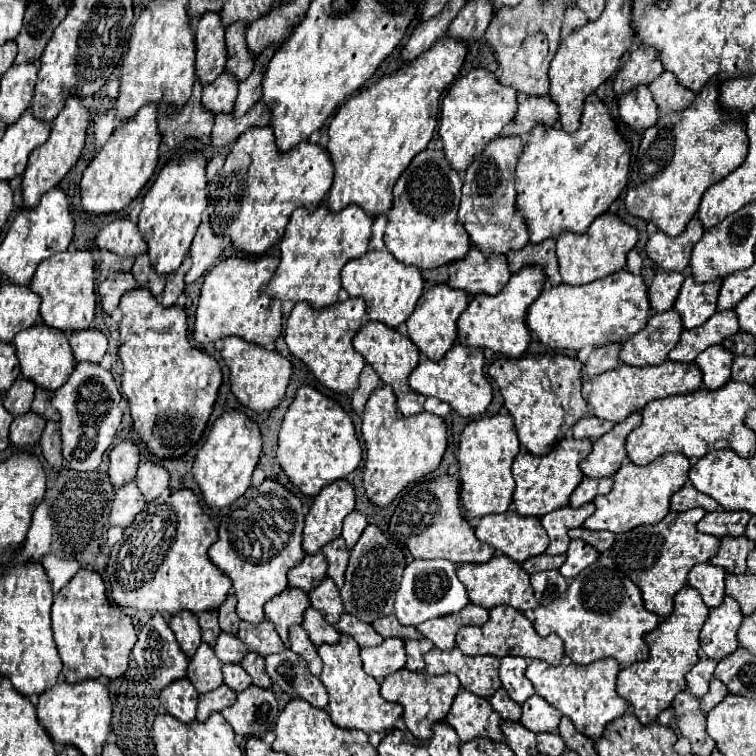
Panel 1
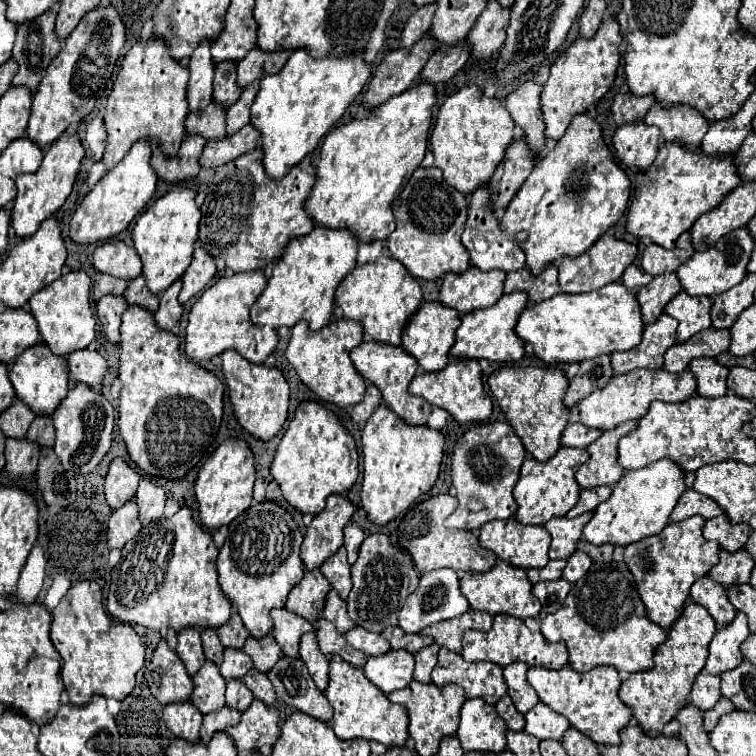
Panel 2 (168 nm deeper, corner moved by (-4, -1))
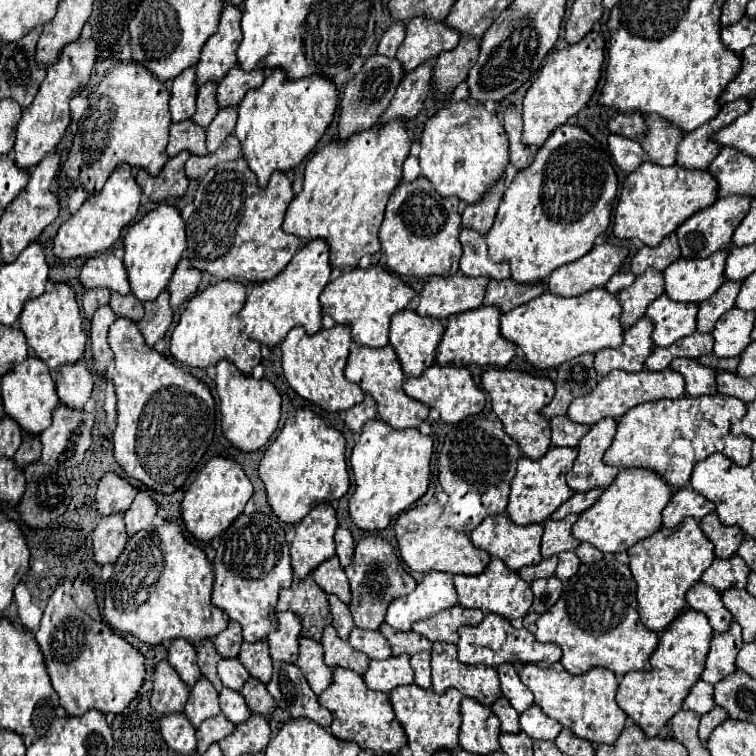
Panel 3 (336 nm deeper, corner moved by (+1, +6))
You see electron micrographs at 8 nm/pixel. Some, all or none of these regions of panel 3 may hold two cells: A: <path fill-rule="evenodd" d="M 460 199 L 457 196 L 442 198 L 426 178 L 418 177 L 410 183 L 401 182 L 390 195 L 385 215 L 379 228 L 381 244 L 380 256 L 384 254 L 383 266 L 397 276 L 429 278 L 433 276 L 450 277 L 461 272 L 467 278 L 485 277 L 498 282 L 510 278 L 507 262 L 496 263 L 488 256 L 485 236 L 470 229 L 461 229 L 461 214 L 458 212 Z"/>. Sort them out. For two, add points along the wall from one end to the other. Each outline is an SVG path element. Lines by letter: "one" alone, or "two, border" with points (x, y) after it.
A: two, border (461, 229), (458, 235), (458, 241), (461, 245), (461, 254), (458, 260), (459, 271)

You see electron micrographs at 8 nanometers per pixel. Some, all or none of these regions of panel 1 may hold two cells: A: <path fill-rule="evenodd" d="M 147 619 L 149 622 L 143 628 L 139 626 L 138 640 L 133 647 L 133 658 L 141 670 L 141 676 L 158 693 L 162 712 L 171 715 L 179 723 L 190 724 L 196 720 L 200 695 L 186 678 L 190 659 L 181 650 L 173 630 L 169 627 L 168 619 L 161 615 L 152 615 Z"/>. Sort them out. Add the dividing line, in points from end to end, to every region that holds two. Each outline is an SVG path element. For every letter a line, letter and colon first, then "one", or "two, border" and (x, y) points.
A: two, border (185, 677), (175, 679), (157, 692)

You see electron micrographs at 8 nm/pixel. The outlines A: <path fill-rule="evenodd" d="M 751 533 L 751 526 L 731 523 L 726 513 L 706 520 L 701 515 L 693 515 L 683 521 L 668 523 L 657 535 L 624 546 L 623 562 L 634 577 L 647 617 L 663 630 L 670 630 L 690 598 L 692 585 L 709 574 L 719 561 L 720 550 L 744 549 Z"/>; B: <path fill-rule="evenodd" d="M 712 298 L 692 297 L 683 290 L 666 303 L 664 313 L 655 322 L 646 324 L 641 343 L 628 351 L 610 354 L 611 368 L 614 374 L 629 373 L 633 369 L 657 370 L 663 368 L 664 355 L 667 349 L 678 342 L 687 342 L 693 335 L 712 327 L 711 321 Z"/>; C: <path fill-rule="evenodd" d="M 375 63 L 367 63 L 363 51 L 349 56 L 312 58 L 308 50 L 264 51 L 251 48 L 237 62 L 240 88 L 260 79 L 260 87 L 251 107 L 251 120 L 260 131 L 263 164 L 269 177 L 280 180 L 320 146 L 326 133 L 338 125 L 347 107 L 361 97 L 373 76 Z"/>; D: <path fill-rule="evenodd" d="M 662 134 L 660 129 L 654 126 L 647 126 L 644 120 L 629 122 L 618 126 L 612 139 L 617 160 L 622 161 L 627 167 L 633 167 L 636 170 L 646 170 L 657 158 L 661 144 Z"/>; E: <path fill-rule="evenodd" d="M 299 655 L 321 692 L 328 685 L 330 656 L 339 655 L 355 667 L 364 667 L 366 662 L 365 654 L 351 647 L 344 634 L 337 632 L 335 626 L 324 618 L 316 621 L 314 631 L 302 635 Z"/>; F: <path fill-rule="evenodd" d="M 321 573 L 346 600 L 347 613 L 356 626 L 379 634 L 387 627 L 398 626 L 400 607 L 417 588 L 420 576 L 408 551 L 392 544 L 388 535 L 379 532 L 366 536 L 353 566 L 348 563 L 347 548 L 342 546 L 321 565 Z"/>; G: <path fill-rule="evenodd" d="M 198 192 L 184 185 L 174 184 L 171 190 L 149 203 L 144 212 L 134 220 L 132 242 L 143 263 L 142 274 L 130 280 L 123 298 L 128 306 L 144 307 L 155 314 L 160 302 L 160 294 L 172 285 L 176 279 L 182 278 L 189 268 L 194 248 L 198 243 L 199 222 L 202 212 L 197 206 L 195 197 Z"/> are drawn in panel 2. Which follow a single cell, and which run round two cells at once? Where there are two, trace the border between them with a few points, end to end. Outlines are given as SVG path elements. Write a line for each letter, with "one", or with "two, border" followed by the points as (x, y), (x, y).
A: two, border (705, 520), (701, 529), (702, 534), (707, 539), (714, 540), (722, 549)
B: two, border (664, 313), (675, 320), (675, 337), (678, 341)
C: two, border (292, 50), (284, 64), (276, 72), (265, 74), (259, 78)
D: one
E: two, border (314, 631), (318, 648), (329, 656)
F: two, border (351, 565), (349, 572), (352, 584), (346, 600)
G: two, border (142, 274), (146, 287), (152, 293), (159, 294)

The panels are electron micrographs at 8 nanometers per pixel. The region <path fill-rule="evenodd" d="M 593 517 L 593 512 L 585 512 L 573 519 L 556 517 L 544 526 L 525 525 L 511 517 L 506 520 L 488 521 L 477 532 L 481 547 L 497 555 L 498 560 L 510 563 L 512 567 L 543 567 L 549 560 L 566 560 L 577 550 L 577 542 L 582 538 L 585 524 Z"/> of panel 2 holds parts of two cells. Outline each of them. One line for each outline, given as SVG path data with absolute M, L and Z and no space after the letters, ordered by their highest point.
M585 512L573 519L556 517L550 519L544 527L551 534L551 546L548 552L550 560L566 560L577 550L577 542L582 538L585 524L593 517L593 512Z
M514 517L506 520L493 520L482 525L477 536L481 547L495 553L498 560L510 563L515 568L522 567L527 570L543 567L550 560L548 552L552 537L549 531L541 525L525 525L519 523Z

